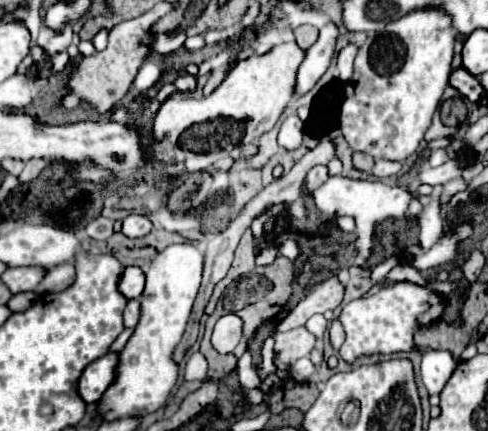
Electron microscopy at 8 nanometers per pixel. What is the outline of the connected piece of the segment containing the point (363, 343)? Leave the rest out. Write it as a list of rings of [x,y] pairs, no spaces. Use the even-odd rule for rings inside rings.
[[[396,282],[394,286],[378,290],[378,294],[354,300],[348,306],[344,306],[340,314],[340,322],[346,330],[346,340],[340,348],[340,356],[346,362],[354,362],[362,354],[408,352],[414,348],[412,336],[416,332],[416,326],[424,326],[424,322],[434,322],[442,316],[442,310],[442,296],[410,282]]]

